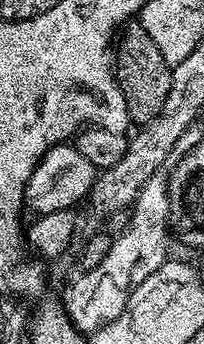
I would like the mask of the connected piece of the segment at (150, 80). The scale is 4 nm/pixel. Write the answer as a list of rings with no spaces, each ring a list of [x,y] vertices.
[[[132,19],[122,26],[121,36],[113,49],[113,64],[132,122],[139,127],[148,125],[165,104],[165,95],[169,95],[172,66],[167,65],[162,53],[157,51],[157,43],[149,39],[142,20]]]

